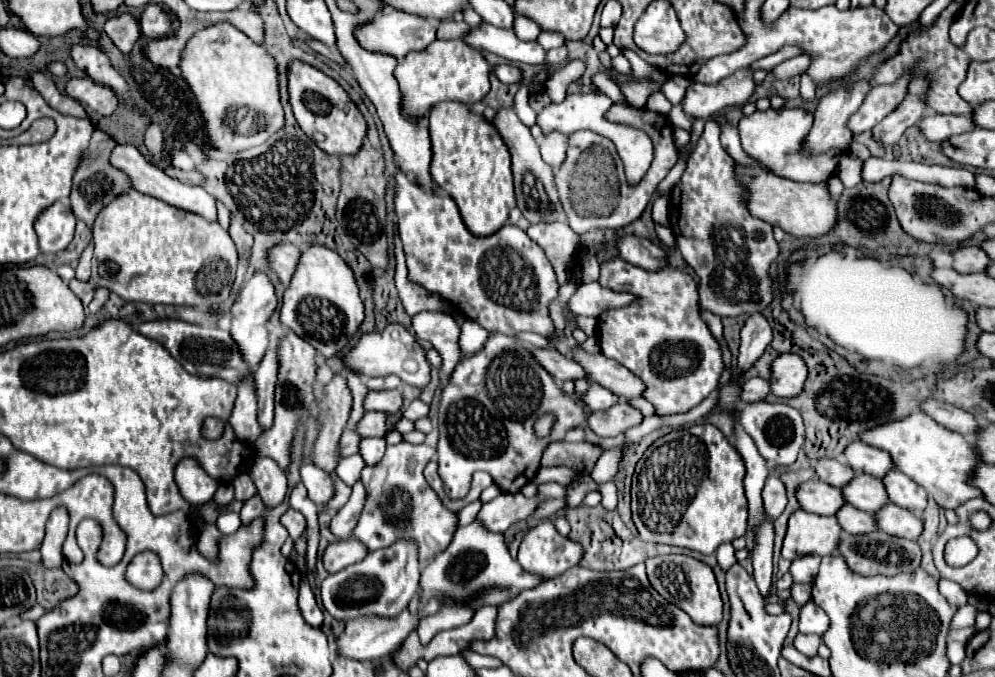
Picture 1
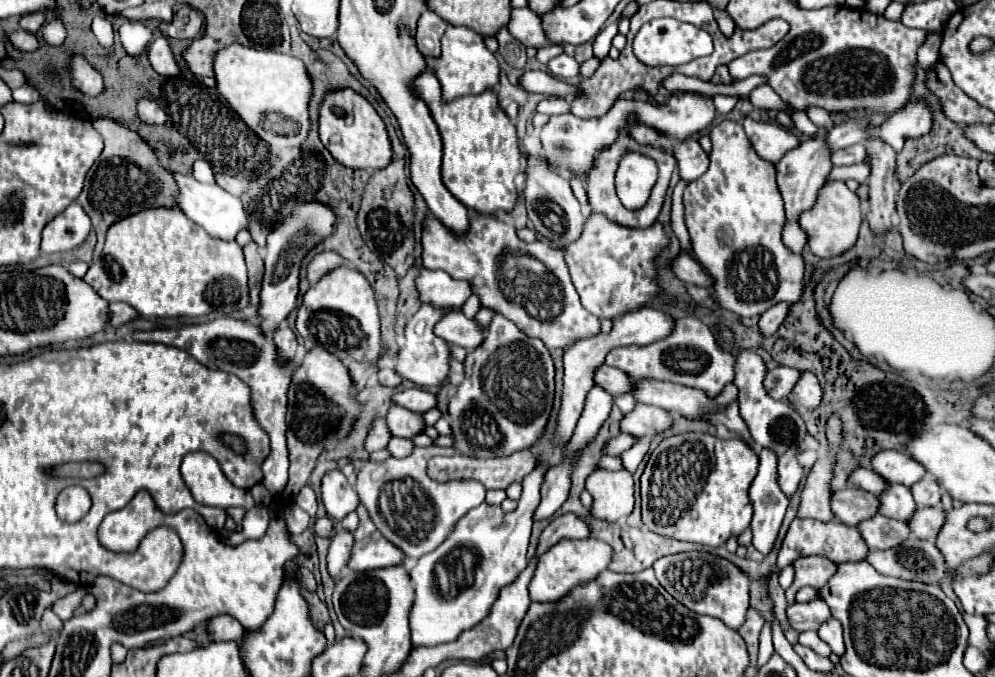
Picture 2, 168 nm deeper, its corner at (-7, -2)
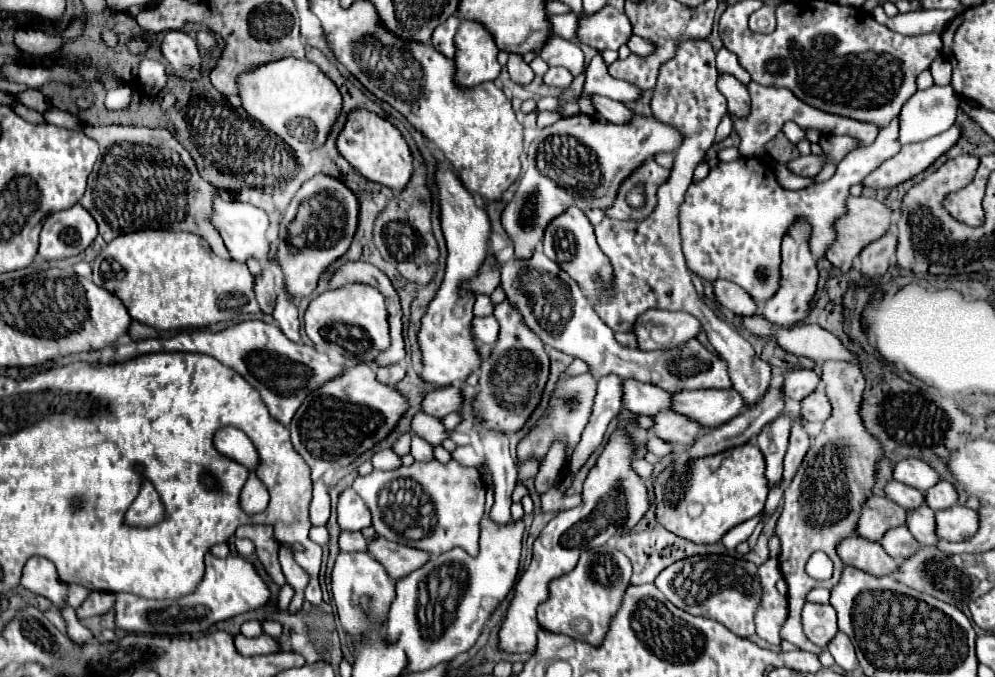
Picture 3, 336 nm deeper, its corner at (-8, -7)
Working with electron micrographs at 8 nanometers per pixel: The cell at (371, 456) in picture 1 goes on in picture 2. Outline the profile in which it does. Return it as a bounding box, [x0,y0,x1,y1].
[386,438,414,458]

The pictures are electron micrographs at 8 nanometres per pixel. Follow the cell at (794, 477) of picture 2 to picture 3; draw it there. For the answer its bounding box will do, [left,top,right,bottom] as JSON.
[783,417,809,485]

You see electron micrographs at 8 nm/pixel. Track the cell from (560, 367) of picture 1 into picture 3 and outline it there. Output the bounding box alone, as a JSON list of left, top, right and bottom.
[623,379,671,417]

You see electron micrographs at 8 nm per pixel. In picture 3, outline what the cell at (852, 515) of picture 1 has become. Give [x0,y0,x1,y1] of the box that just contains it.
[879,527,917,561]

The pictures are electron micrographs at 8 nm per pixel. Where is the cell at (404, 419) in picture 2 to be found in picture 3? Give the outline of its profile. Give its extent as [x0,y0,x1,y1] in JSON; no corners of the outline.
[413,413,451,445]

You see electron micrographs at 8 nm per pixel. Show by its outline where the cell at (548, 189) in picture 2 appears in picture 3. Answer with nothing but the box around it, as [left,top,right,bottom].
[543,207,613,305]

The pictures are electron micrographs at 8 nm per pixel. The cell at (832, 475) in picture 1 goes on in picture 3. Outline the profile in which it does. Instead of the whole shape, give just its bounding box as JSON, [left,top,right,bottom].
[885,481,925,511]

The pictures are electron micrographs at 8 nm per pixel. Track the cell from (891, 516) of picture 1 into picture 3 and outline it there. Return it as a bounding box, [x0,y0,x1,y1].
[937,505,979,541]

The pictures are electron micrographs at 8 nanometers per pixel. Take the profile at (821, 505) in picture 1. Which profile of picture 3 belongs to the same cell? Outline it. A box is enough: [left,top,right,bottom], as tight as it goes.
[857,497,907,541]

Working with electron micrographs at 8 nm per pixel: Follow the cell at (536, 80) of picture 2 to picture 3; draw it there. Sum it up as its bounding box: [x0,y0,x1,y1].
[595,97,635,123]

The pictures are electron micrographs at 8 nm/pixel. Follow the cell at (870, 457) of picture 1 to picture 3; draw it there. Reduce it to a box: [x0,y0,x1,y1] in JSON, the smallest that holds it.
[893,457,939,491]

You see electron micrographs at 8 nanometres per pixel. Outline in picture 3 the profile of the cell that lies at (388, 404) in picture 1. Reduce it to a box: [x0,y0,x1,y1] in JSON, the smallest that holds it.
[423,385,463,419]

